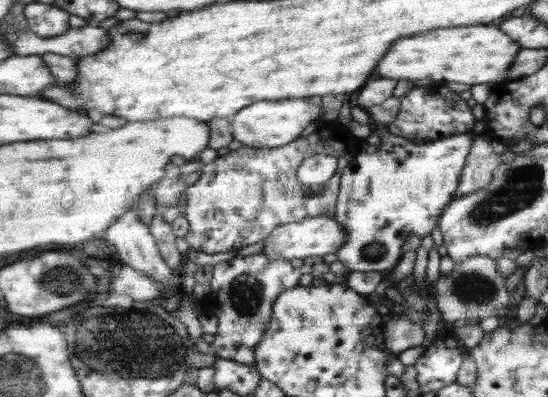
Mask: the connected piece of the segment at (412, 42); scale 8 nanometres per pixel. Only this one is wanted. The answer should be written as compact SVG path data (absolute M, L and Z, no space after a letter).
M473 25L437 28L437 32L425 32L401 40L397 48L391 48L375 70L375 77L401 79L421 83L422 81L454 82L467 85L493 85L509 82L507 72L522 50L517 41L499 26Z

